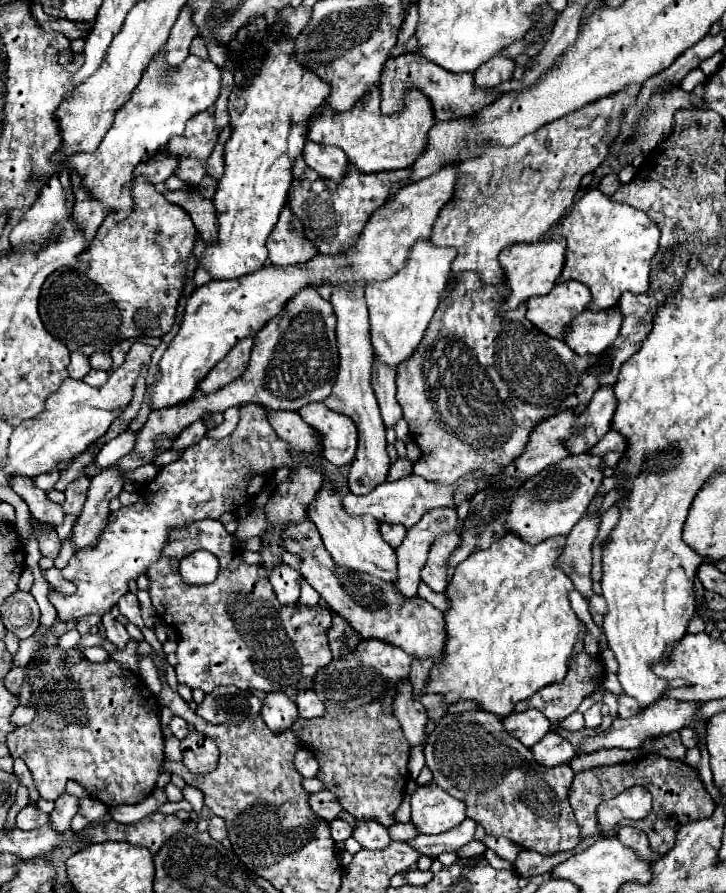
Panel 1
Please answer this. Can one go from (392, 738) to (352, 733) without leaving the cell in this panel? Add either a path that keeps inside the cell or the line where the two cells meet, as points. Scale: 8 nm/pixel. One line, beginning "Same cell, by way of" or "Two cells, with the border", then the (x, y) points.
Same cell, by way of (371, 740)

